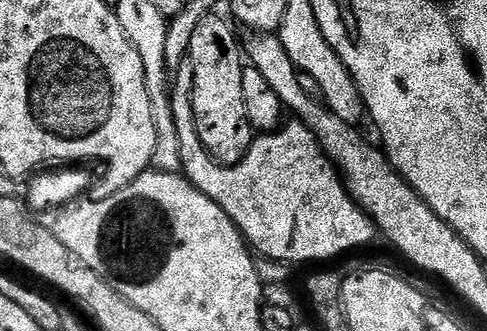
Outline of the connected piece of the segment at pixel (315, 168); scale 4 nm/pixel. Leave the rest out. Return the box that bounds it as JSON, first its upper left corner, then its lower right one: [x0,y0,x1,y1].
[170,59,378,266]

